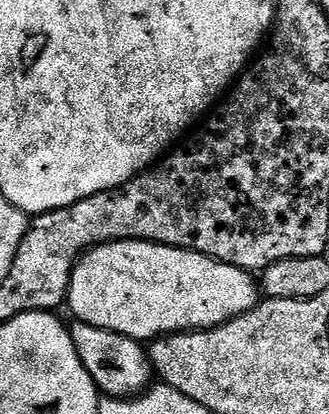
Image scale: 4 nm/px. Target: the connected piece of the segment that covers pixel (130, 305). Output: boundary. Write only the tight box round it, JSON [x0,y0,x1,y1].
[66,240,262,342]

